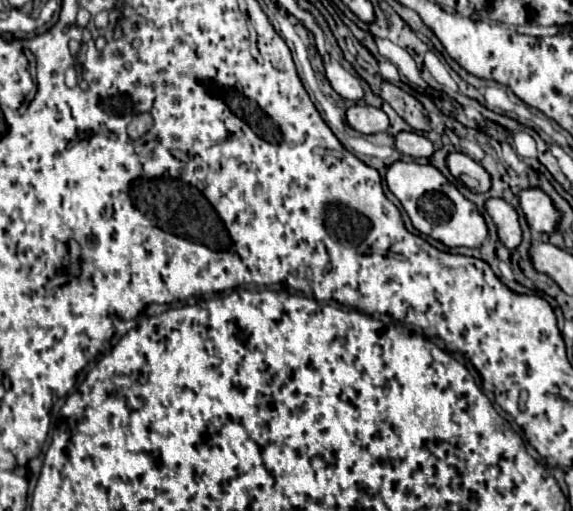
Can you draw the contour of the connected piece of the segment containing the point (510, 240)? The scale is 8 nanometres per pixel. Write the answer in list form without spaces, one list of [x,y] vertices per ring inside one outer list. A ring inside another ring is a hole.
[[[487,199],[485,209],[497,227],[499,241],[507,249],[515,249],[521,243],[521,227],[519,227],[515,209],[511,205],[507,205],[503,199]]]

